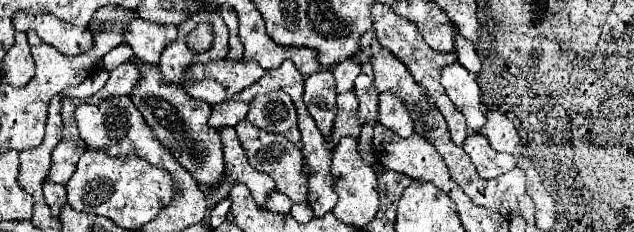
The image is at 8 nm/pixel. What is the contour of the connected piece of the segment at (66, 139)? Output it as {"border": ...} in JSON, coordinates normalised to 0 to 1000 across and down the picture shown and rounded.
{"border":[[[115,422],[99,427],[96,470],[99,591],[80,664],[80,733],[77,733],[77,759],[74,759],[80,784],[90,784],[90,793],[109,784],[112,750],[121,724],[121,698],[125,698],[128,664],[137,647],[132,608],[125,591],[120,543],[115,483],[120,461]]]}

